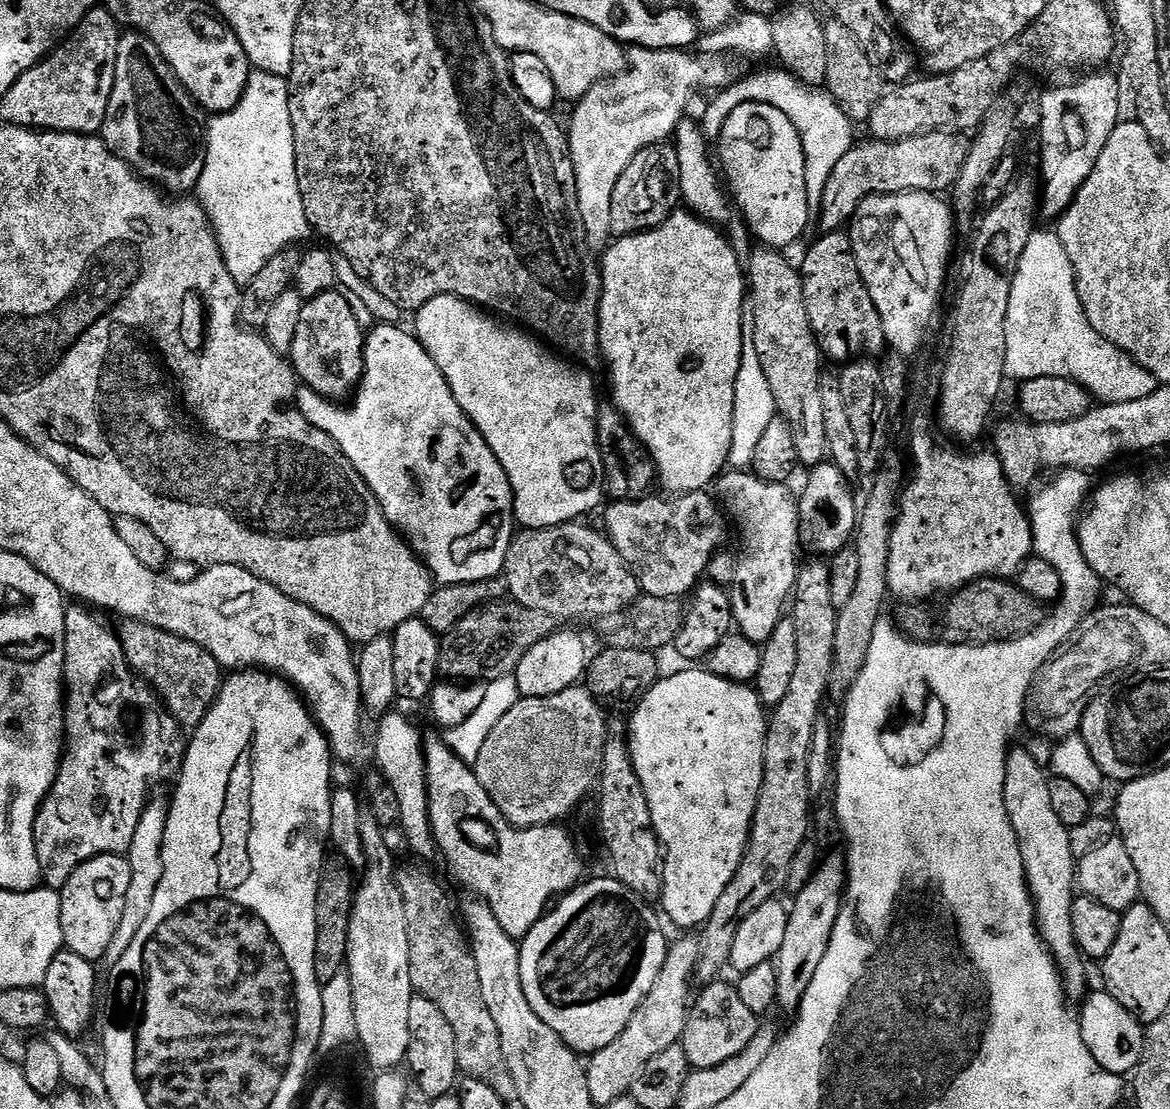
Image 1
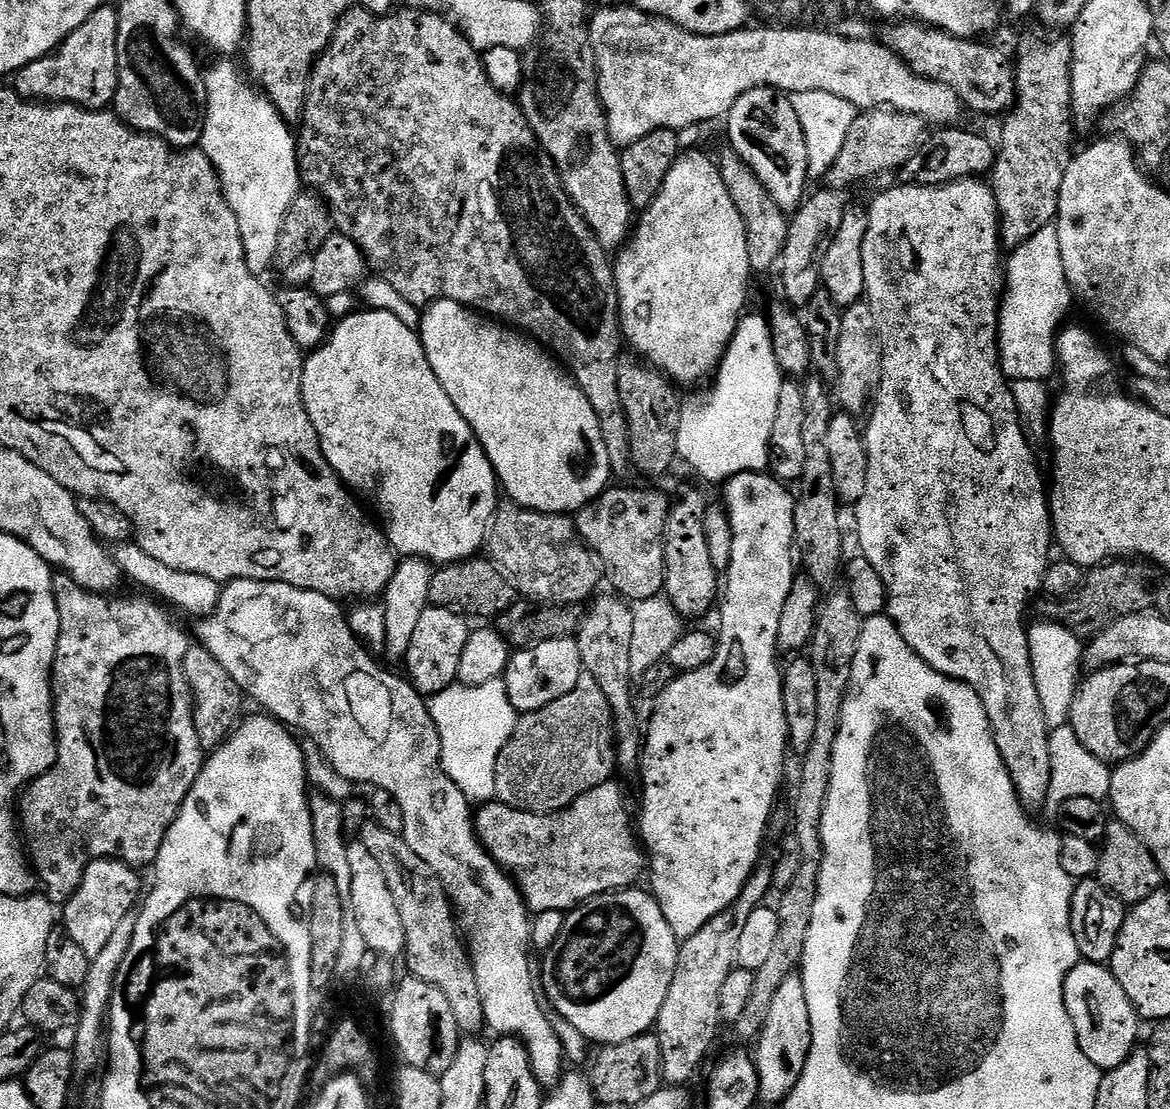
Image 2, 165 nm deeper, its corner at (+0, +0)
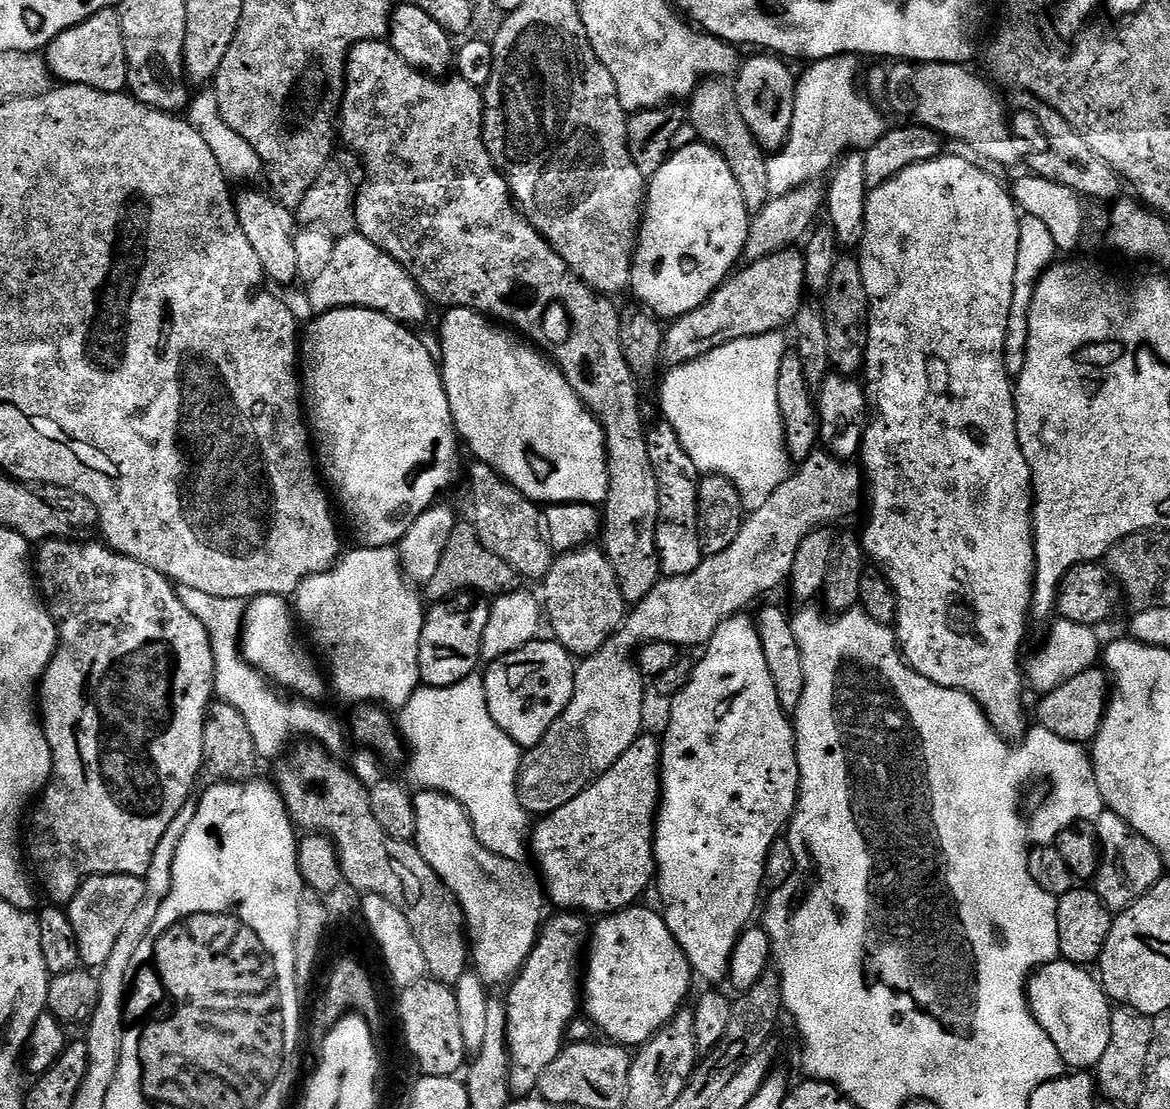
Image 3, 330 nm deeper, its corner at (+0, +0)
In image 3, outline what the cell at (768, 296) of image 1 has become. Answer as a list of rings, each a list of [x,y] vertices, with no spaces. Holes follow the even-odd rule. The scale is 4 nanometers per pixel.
[[[705,78],[692,93],[687,109],[693,132],[703,143],[719,150],[730,170],[734,170],[734,178],[738,178],[738,184],[742,186],[742,196],[746,198],[749,213],[762,210],[762,206],[770,199],[769,157],[742,116],[735,87],[724,78]]]

